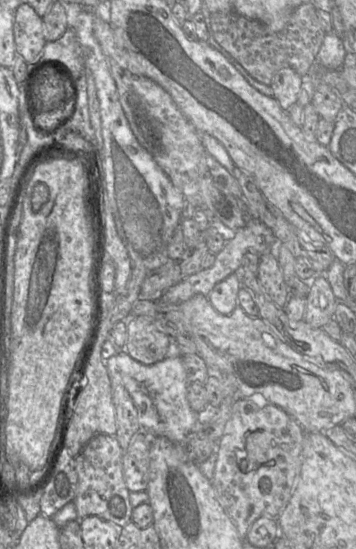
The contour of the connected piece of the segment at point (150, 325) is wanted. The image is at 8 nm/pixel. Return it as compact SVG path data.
M130 316L127 320L124 350L136 361L151 365L166 358L170 337L147 316Z

